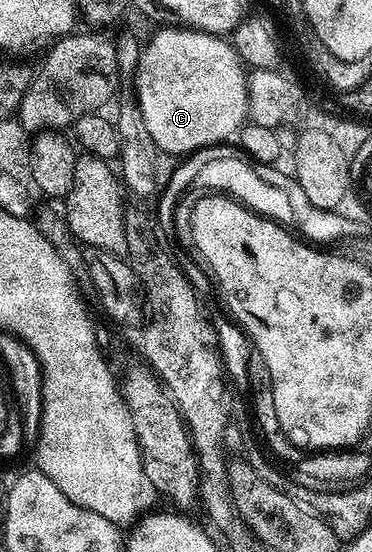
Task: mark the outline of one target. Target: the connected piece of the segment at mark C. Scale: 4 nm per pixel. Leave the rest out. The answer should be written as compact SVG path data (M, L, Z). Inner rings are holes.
M159 28L142 47L139 68L135 74L135 91L138 94L141 113L155 145L163 154L186 156L202 151L202 146L234 139L247 117L247 77L235 49L226 37L206 34L190 28Z

